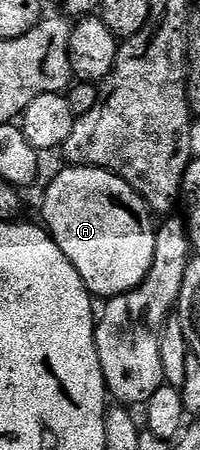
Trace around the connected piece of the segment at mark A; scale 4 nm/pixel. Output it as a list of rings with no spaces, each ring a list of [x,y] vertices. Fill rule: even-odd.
[[[66,167],[63,170],[63,173],[55,175],[54,182],[47,187],[46,194],[42,197],[42,221],[46,224],[43,225],[45,232],[50,234],[56,247],[64,251],[68,263],[76,267],[86,290],[95,298],[109,299],[132,291],[146,278],[147,271],[152,267],[154,254],[155,230],[149,229],[142,218],[142,198],[135,193],[133,187],[124,183],[124,179],[103,169]]]

